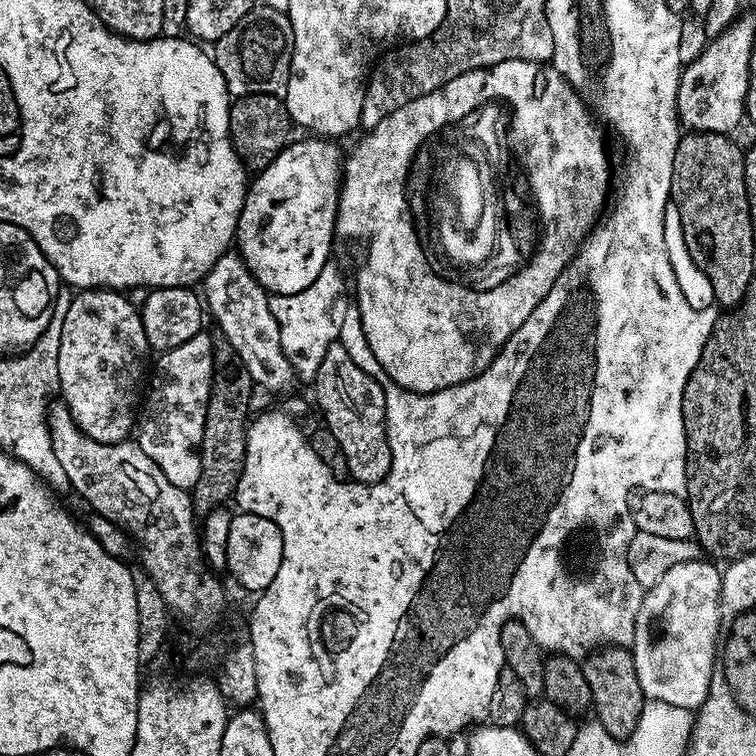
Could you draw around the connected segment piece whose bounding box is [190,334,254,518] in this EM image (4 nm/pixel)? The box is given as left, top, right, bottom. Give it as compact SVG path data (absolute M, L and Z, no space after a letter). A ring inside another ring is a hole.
M219 334L212 336L212 353L214 354L214 370L212 371L212 389L206 406L206 422L202 430L200 457L202 458L202 474L198 474L198 482L190 489L192 508L197 517L207 517L220 505L227 505L233 499L240 475L244 469L244 455L248 441L248 403L252 400L254 385L250 378L250 370L238 358L238 350L226 342Z

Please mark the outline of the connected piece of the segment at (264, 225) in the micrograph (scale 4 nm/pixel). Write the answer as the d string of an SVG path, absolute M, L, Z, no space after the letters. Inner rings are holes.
M304 138L308 140L300 140L289 143L280 153L274 157L269 165L265 166L258 172L258 175L251 181L248 189L248 196L244 199L244 209L240 212L240 221L236 227L235 247L238 249L238 255L244 259L246 266L250 270L250 274L254 274L254 278L264 287L264 291L269 294L281 296L282 294L298 294L298 290L306 290L306 286L310 286L310 282L314 282L314 278L318 278L318 274L322 274L322 266L330 263L328 256L334 249L334 241L336 239L336 215L340 209L340 182L342 179L342 152L340 156L339 143L333 142L328 138Z

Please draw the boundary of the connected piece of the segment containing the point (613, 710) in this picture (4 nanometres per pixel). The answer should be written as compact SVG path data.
M600 646L583 661L582 667L586 674L586 682L590 682L595 719L615 740L627 740L634 726L638 726L638 718L642 714L642 706L646 699L638 682L638 674L634 670L631 651L624 646Z

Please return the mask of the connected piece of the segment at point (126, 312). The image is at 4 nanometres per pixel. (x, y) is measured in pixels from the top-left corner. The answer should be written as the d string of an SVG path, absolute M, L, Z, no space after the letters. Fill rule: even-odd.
M110 288L77 291L62 322L58 392L64 395L62 403L70 410L73 422L99 444L117 444L133 435L146 388L150 349L140 317L141 309L124 296L127 295L123 291Z

